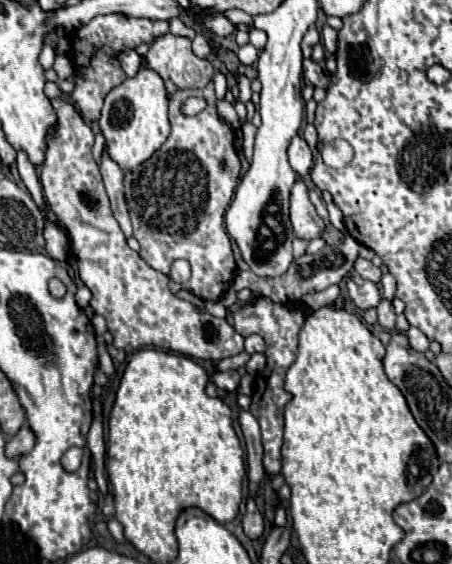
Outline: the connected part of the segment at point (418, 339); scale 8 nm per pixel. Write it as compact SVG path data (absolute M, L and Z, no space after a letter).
M410 326L410 330L406 332L406 336L410 338L410 346L412 346L414 350L418 350L418 352L420 352L420 350L422 350L422 352L428 350L428 344L430 344L430 342L428 342L428 338L426 338L418 328Z

